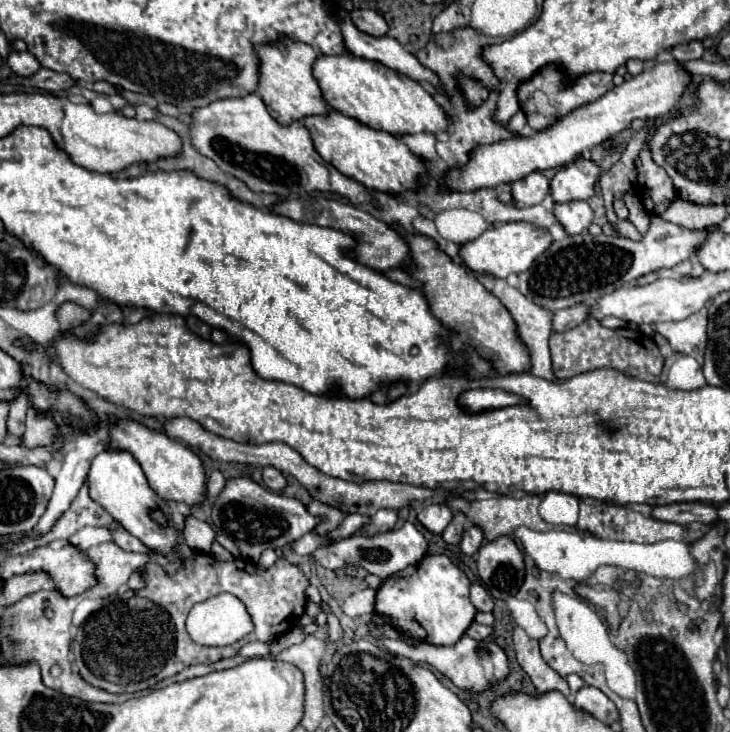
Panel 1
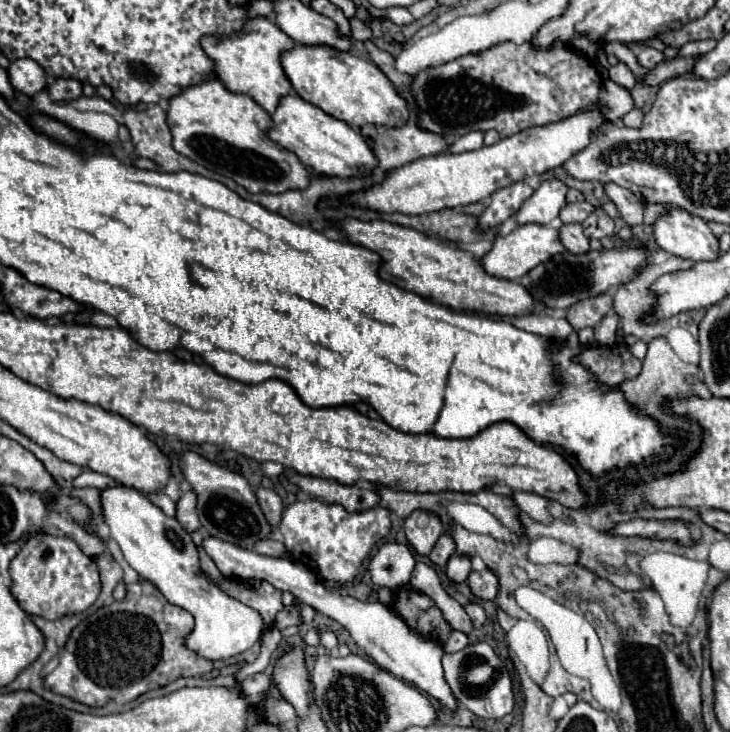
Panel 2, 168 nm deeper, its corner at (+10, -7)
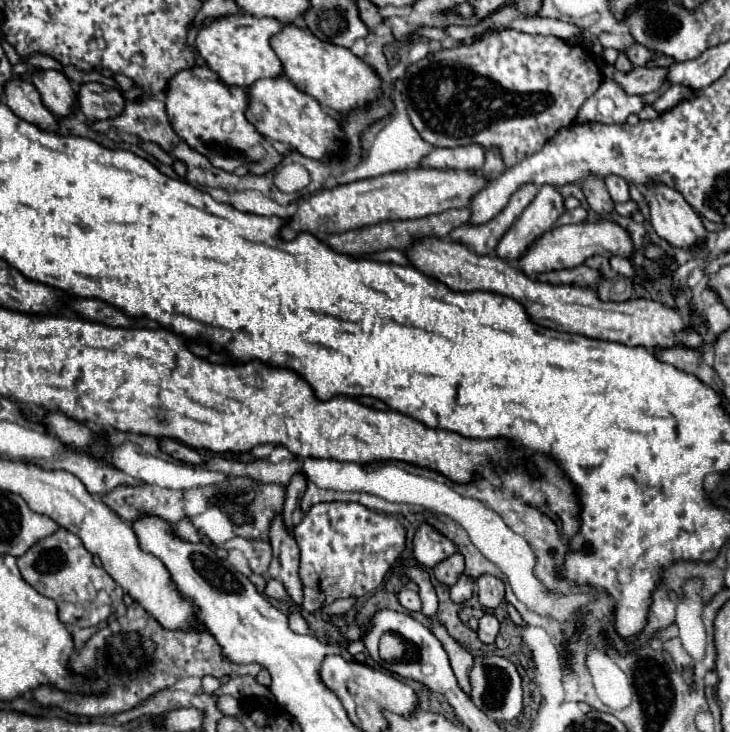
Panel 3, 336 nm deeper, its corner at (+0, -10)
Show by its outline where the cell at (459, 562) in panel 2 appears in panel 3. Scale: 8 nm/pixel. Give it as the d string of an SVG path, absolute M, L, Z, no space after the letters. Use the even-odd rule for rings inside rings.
M462 574L460 580L456 582L456 586L450 588L450 598L452 598L452 602L462 604L464 600L468 600L472 596L472 590L474 590L474 580L468 578L466 574Z

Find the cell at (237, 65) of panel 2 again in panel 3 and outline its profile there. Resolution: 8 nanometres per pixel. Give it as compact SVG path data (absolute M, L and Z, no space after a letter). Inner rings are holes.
M228 14L212 20L208 26L202 26L196 36L196 50L212 68L222 82L228 86L236 84L248 88L260 78L274 78L282 74L282 64L276 52L270 46L270 36L282 30L282 24L276 18L254 17L249 14ZM236 16L240 16L240 26L236 28Z

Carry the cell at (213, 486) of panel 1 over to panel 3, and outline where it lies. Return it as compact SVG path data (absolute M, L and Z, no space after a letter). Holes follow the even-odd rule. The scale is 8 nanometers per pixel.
M184 518L184 520L180 520L176 524L176 536L180 540L184 540L184 542L200 542L200 534L198 534L198 530L192 526L192 522L188 518Z

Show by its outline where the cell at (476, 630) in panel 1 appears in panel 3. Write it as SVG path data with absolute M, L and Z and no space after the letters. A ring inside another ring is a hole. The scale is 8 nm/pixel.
M434 622L434 624L430 626L430 630L432 630L432 634L442 642L442 646L444 646L444 650L446 650L446 654L448 654L448 658L450 658L450 664L452 664L452 670L454 670L454 676L456 676L456 680L458 680L458 686L462 688L462 692L464 692L466 696L470 696L470 676L468 676L468 672L470 672L470 668L472 668L472 664L474 664L472 654L470 654L466 648L462 648L462 646L446 632L446 626L444 626L444 624Z

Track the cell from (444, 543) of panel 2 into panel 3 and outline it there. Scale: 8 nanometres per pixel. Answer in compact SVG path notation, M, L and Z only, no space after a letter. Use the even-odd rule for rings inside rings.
M456 552L452 558L446 558L438 566L434 566L434 578L438 582L442 582L444 586L456 584L456 580L462 576L462 572L464 572L464 556L460 552Z

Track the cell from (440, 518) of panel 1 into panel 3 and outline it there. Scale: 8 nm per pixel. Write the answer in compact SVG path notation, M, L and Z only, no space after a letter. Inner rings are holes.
M422 524L414 536L414 558L424 568L434 568L438 562L446 560L456 552L456 546L436 532L432 526Z

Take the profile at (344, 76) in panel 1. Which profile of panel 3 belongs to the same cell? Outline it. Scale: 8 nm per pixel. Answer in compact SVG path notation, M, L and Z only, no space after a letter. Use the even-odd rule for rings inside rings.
M284 24L282 30L270 38L270 44L282 62L284 76L298 90L310 94L336 114L340 114L340 110L348 110L348 106L364 106L380 96L380 78L376 78L376 74L368 70L368 64L356 58L348 48L320 42L296 24Z

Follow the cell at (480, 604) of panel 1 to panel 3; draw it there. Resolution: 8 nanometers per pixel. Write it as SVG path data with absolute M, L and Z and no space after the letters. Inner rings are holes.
M484 614L480 618L480 628L478 628L478 636L484 644L494 644L496 636L498 636L498 630L500 630L500 622L496 620L496 616L492 614Z

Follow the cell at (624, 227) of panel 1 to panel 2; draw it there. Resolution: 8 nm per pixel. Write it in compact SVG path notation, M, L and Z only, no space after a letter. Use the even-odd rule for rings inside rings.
M596 209L584 223L584 235L588 239L604 239L604 237L610 237L614 235L614 221L602 211L602 209Z

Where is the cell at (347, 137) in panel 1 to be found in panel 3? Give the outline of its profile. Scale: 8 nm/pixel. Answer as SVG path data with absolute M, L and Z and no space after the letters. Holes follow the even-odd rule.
M286 76L256 80L248 86L246 120L262 136L284 142L308 158L328 158L332 150L340 150L340 126L336 126L336 120L324 114L320 104L306 92L298 90Z

